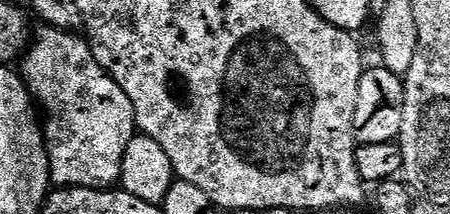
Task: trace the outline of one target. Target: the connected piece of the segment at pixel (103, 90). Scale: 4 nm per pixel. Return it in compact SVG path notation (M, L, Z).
M46 26L40 29L21 57L21 75L45 117L52 185L114 189L119 184L125 146L137 134L133 102L129 102L129 94L117 86L97 58L93 58L91 45L82 35Z

